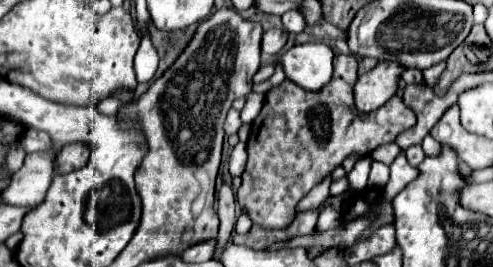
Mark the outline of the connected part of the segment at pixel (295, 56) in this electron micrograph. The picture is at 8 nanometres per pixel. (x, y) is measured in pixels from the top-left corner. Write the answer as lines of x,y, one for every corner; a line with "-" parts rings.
309,42
309,44
297,44
291,50
283,54
279,60
285,68
285,76
299,84
301,88
307,88
311,92
317,92
319,88
327,86
333,76
333,50
323,42

